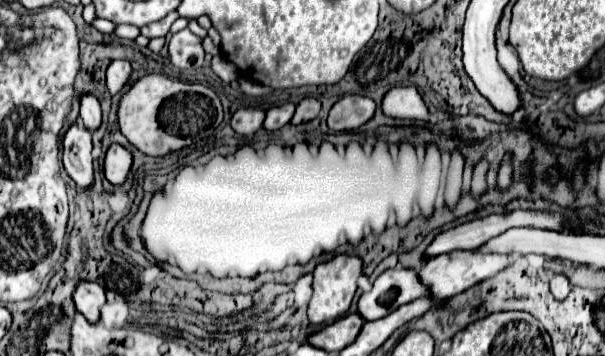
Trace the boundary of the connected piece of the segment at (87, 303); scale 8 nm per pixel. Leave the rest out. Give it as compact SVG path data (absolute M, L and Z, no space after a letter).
M81 282L73 294L77 310L91 322L97 324L101 314L99 308L105 304L105 290L95 282Z

